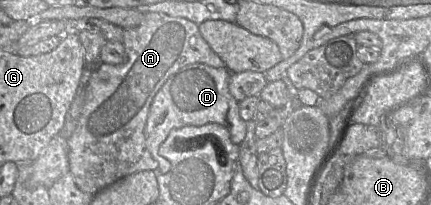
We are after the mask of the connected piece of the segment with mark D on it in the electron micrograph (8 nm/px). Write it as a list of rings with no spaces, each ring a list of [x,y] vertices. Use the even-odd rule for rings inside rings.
[[[195,63],[185,66],[171,77],[156,95],[147,120],[146,135],[149,138],[150,150],[158,160],[162,174],[172,169],[171,162],[160,154],[160,149],[173,129],[216,123],[231,132],[236,145],[243,143],[247,136],[248,122],[241,118],[240,104],[230,92],[231,77],[232,73],[227,68]]]

